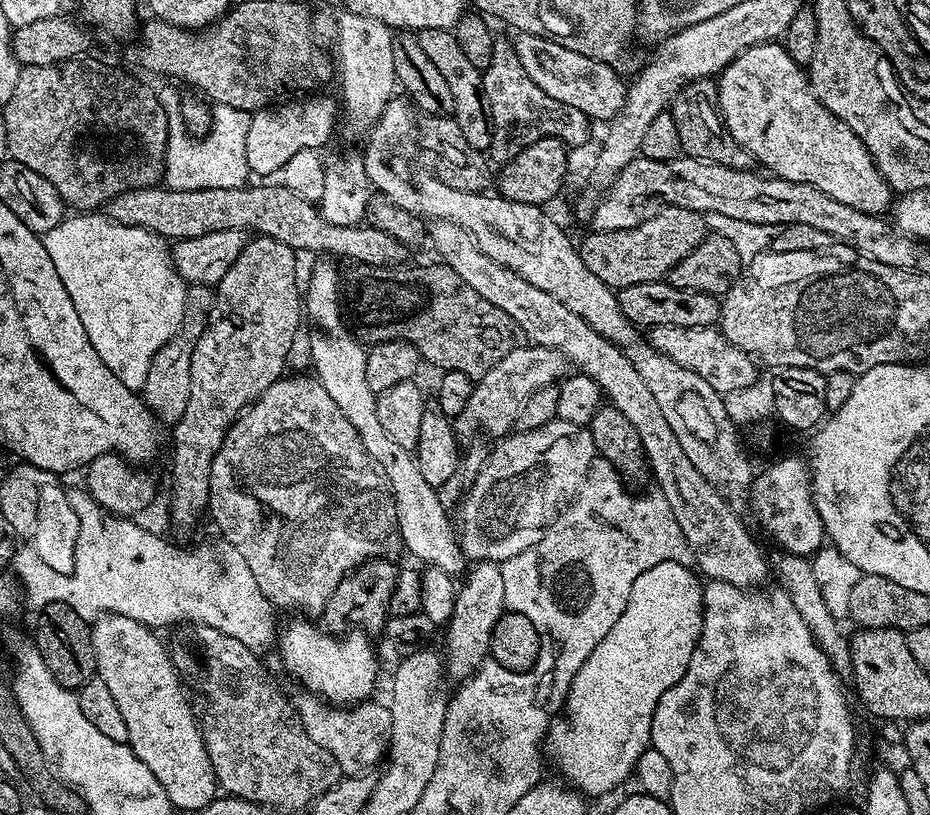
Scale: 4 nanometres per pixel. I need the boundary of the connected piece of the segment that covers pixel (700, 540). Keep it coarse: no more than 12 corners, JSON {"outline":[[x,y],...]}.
{"outline":[[448,220],[439,259],[558,350],[626,414],[708,580],[749,590],[768,564],[702,478],[627,354],[484,254]]}

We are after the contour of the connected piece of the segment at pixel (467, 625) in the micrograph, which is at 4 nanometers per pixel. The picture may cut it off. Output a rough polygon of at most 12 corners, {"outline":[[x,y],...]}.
{"outline":[[476,562],[455,589],[446,668],[468,678],[489,658],[505,612],[496,562]]}

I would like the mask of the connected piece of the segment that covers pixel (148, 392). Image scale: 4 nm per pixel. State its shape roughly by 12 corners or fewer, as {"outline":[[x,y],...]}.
{"outline":[[188,291],[182,326],[154,354],[141,399],[175,425],[190,396],[190,354],[212,309]]}

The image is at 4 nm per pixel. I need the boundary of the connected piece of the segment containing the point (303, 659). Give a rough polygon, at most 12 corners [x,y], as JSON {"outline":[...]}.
{"outline":[[308,618],[278,636],[284,668],[337,706],[376,688],[367,635]]}

